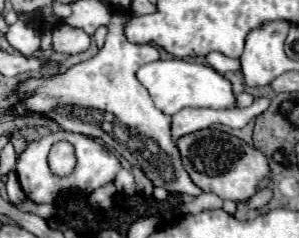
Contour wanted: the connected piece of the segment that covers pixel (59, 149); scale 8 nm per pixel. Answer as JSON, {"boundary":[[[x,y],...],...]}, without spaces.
{"boundary":[[[59,141],[51,147],[49,151],[49,167],[55,175],[59,177],[67,177],[73,173],[73,167],[77,163],[77,157],[75,157],[75,151],[73,151],[73,145],[67,143],[67,141]]]}

